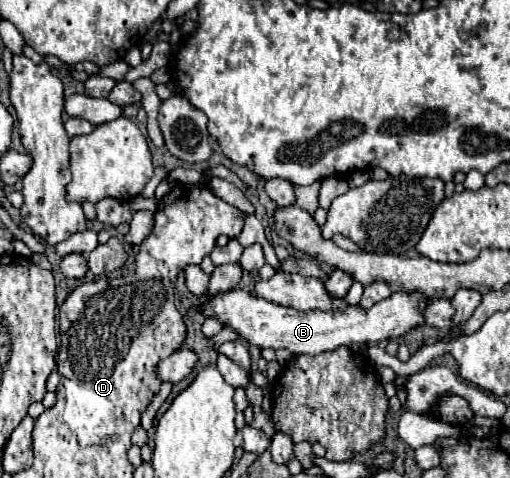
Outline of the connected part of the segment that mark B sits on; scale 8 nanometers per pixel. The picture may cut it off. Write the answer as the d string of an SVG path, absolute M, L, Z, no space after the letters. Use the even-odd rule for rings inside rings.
M231 290L215 298L205 296L205 314L219 318L225 326L237 330L241 338L249 340L249 344L257 348L287 348L293 354L321 354L337 350L339 346L361 346L403 336L411 328L425 324L421 316L425 304L427 300L419 292L397 292L367 310L357 304L347 306L345 312L301 312L257 298L245 290Z

